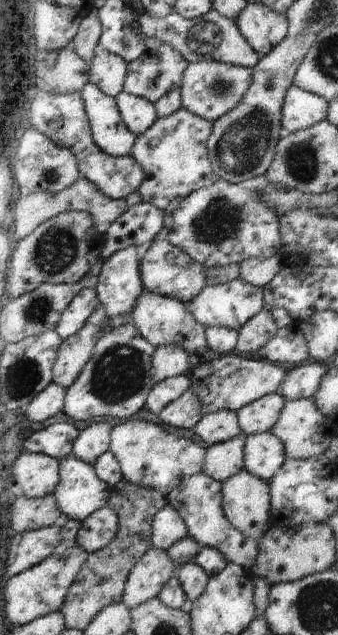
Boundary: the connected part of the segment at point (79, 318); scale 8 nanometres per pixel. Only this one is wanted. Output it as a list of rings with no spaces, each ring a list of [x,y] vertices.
[[[93,287],[83,289],[63,311],[57,327],[54,329],[61,339],[75,335],[95,311],[98,301]]]

